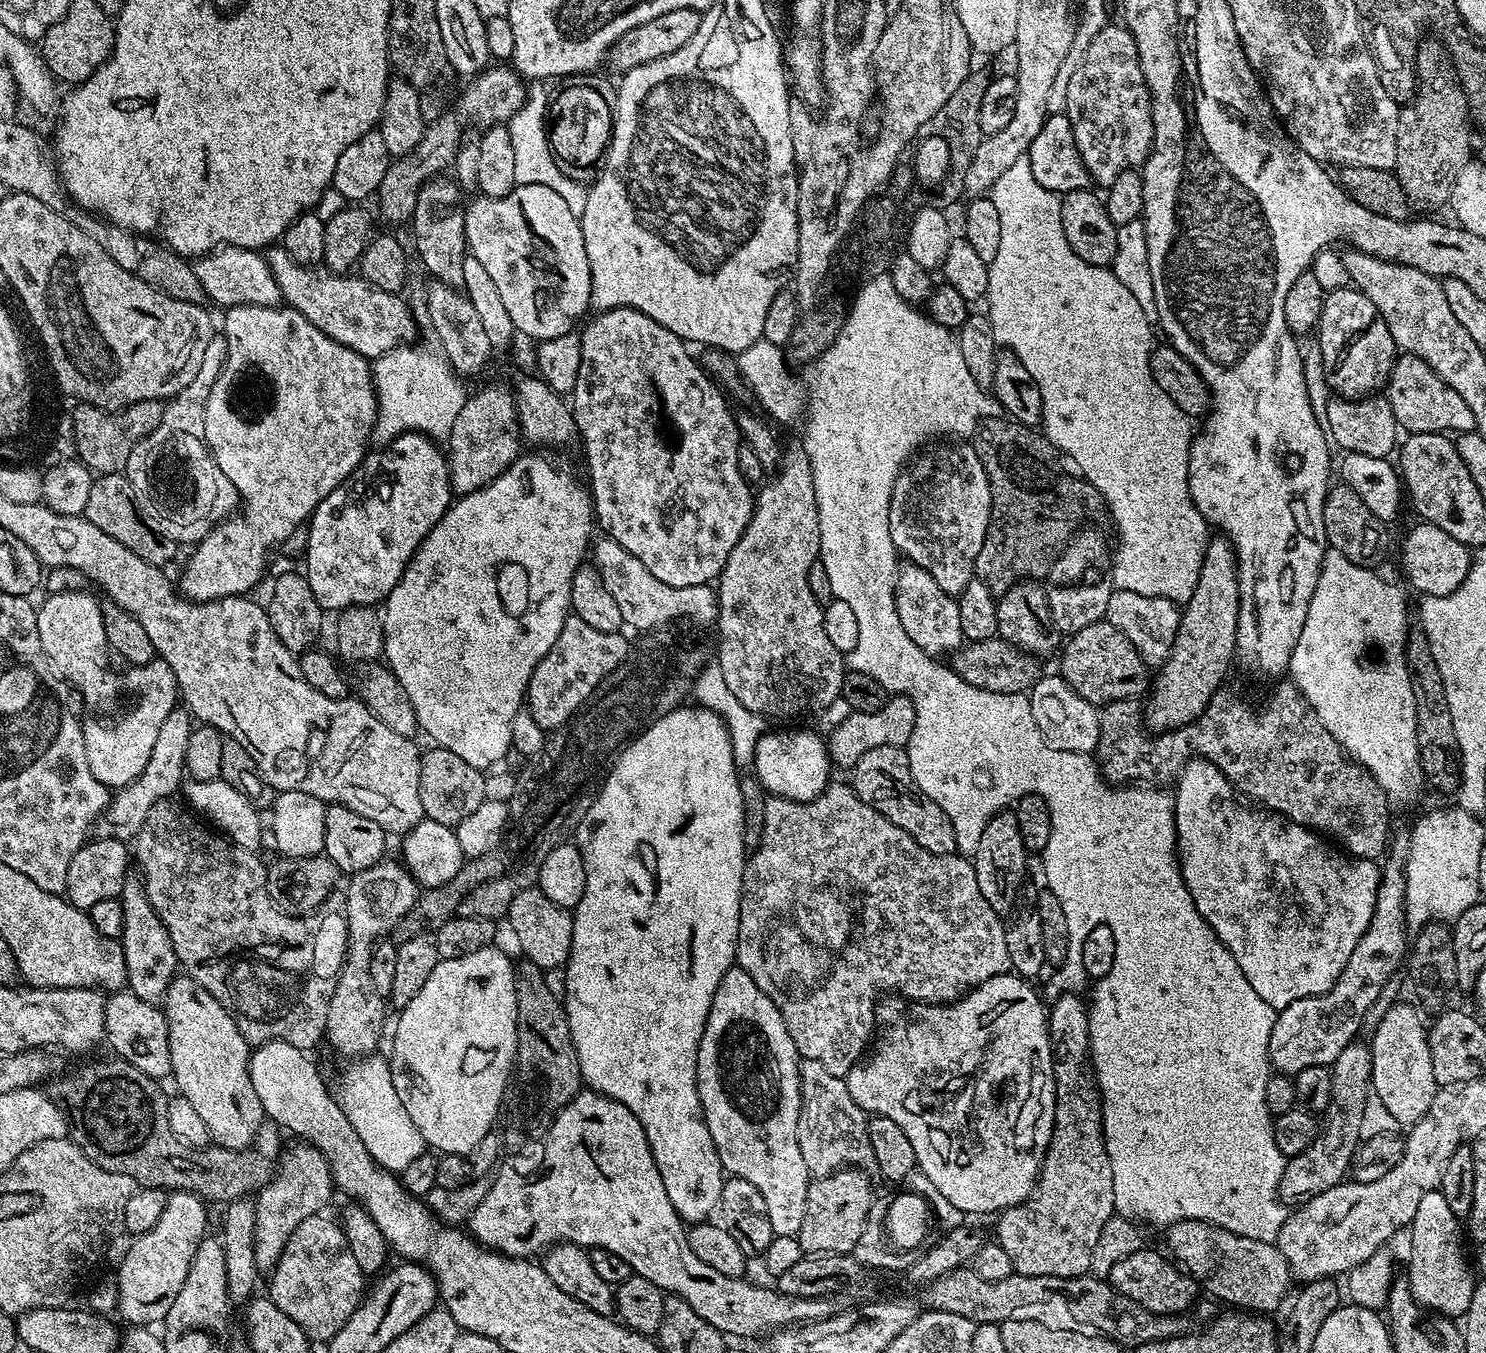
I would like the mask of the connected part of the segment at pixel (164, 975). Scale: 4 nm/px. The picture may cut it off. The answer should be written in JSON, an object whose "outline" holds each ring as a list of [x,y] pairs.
{"outline":[[[128,878],[118,899],[122,906],[122,934],[119,942],[126,958],[127,991],[142,998],[142,1002],[159,1005],[168,992],[170,982],[178,975],[178,963],[170,934],[151,906],[147,890],[139,879]]]}

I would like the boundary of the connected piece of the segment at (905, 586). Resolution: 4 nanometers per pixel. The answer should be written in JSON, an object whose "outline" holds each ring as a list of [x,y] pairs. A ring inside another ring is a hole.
{"outline":[[[905,563],[897,571],[894,602],[898,610],[898,622],[902,622],[902,630],[910,634],[910,639],[926,655],[944,658],[957,652],[965,643],[957,597],[946,594],[946,590],[942,590],[938,582],[934,582],[934,577],[922,570],[922,566]]]}

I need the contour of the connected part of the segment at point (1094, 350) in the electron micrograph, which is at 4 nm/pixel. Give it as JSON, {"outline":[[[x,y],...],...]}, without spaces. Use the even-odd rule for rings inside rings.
{"outline":[[[1027,155],[1018,158],[1018,162],[1014,162],[1014,166],[1010,166],[1010,170],[1006,170],[1006,174],[1002,174],[1002,178],[998,178],[998,182],[994,182],[994,186],[990,190],[990,197],[999,213],[1001,241],[998,254],[995,255],[992,264],[988,265],[986,315],[993,324],[997,345],[1003,346],[1020,359],[1022,366],[1026,366],[1026,370],[1030,370],[1030,378],[1034,378],[1034,382],[1038,386],[1038,394],[1042,394],[1043,435],[1047,436],[1057,453],[1068,452],[1069,458],[1080,467],[1079,475],[1096,487],[1097,492],[1100,493],[1103,507],[1112,511],[1112,520],[1116,523],[1117,534],[1120,535],[1116,540],[1116,548],[1114,544],[1114,551],[1111,553],[1112,575],[1110,579],[1113,589],[1130,590],[1134,594],[1161,596],[1167,600],[1187,602],[1198,586],[1198,576],[1204,562],[1204,551],[1210,539],[1210,525],[1190,498],[1192,487],[1188,485],[1188,467],[1190,466],[1190,446],[1194,435],[1193,421],[1185,412],[1178,410],[1172,397],[1160,389],[1158,382],[1154,382],[1148,365],[1148,359],[1154,347],[1153,321],[1150,319],[1149,313],[1144,312],[1142,306],[1138,306],[1134,294],[1130,294],[1130,290],[1126,290],[1126,286],[1122,286],[1122,282],[1118,282],[1111,267],[1099,268],[1090,262],[1082,262],[1082,258],[1078,258],[1078,254],[1074,254],[1074,250],[1070,246],[1070,242],[1066,242],[1066,234],[1062,230],[1061,197],[1057,193],[1046,190],[1046,186],[1038,186],[1038,182],[1034,182],[1034,174],[1030,171]]]}

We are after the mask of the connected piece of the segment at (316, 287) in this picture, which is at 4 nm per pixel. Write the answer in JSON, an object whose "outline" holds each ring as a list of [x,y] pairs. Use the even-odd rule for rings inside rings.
{"outline":[[[282,246],[269,247],[264,257],[278,283],[281,299],[340,345],[375,358],[413,341],[410,339],[416,332],[414,318],[401,295],[380,291],[354,274],[332,272],[319,265],[298,264]]]}

